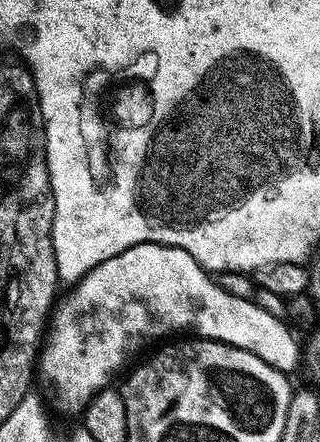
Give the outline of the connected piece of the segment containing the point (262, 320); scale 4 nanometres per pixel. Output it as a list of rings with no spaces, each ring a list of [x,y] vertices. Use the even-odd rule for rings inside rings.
[[[143,242],[134,248],[126,248],[126,252],[110,256],[110,260],[98,264],[90,273],[85,274],[69,289],[72,291],[64,299],[61,297],[55,303],[50,314],[50,333],[43,339],[42,353],[38,358],[39,373],[41,370],[45,380],[52,385],[53,408],[60,414],[79,415],[88,407],[92,397],[111,383],[108,381],[119,366],[127,367],[133,361],[131,358],[143,346],[179,335],[176,334],[179,330],[188,330],[184,332],[191,332],[201,338],[212,338],[216,342],[225,342],[246,352],[254,352],[254,356],[258,356],[258,360],[266,360],[270,368],[291,375],[292,369],[301,365],[302,349],[298,338],[296,342],[297,335],[293,327],[283,317],[270,316],[267,305],[259,306],[240,294],[231,294],[226,287],[219,286],[212,278],[215,277],[200,266],[198,260],[190,256],[190,252],[157,242]]]

